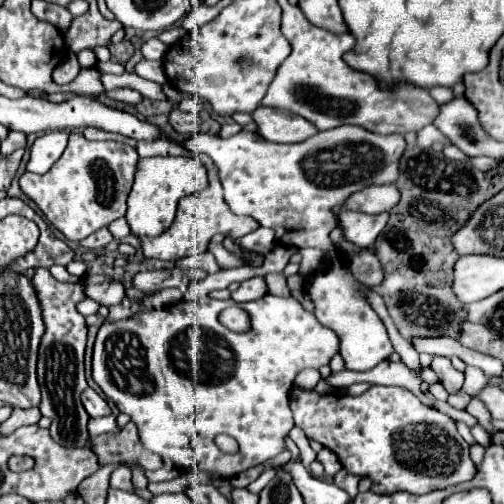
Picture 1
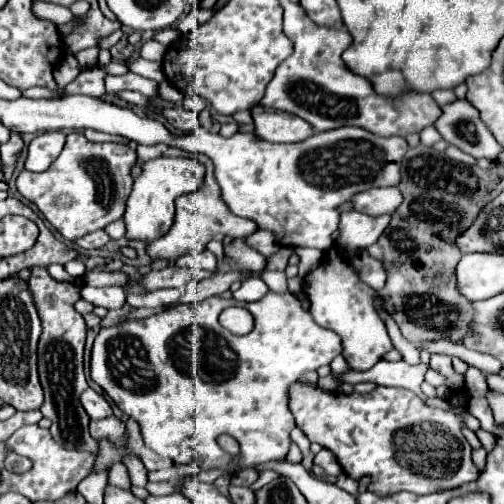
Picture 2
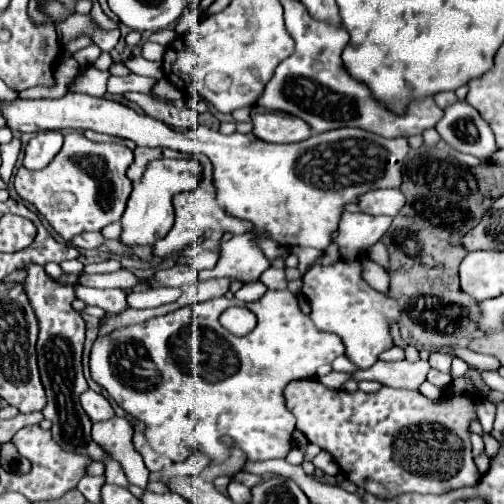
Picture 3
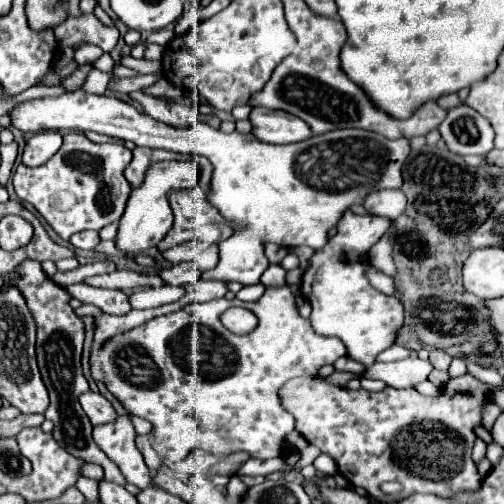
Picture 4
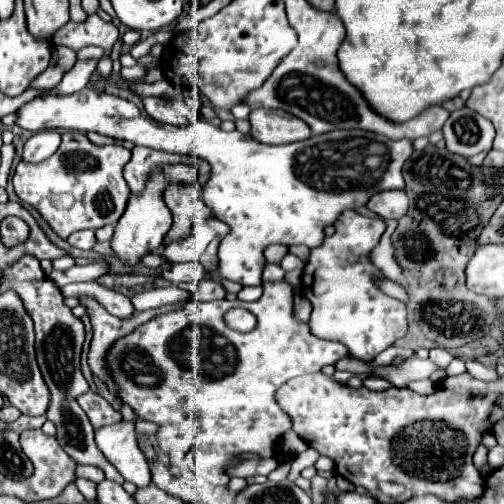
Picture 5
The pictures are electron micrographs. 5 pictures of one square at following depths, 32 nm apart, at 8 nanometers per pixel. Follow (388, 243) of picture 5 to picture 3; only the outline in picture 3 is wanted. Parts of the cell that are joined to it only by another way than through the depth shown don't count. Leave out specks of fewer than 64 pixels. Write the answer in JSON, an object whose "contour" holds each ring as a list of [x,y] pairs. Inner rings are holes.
{"contour":[[[377,242],[374,244],[368,249],[367,255],[371,260],[381,265],[387,272],[392,270],[387,247],[384,243]]]}

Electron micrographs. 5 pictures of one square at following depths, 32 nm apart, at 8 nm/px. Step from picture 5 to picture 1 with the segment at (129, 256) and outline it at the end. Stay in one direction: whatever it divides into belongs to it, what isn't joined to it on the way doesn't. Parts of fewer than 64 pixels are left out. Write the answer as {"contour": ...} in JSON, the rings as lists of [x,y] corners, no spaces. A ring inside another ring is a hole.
{"contour":[[[166,156],[166,158],[144,158],[138,162],[136,180],[132,192],[128,196],[128,212],[126,220],[130,226],[132,236],[160,236],[166,232],[174,220],[176,204],[182,196],[198,192],[208,186],[206,168],[196,158],[184,156]]]}

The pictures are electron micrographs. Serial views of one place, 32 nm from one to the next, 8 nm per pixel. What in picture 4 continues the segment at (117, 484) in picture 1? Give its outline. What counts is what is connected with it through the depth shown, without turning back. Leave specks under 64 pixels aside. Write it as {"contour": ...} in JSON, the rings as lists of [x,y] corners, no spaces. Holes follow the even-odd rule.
{"contour":[[[24,260],[20,266],[14,268],[18,274],[18,280],[12,280],[8,286],[14,286],[24,296],[34,320],[36,320],[36,352],[38,352],[38,366],[40,374],[46,382],[46,388],[50,392],[50,406],[44,412],[48,420],[54,422],[54,438],[56,442],[72,456],[82,458],[84,462],[92,462],[104,468],[106,480],[116,484],[126,484],[122,472],[114,462],[104,456],[104,452],[96,446],[92,440],[92,424],[88,416],[84,416],[84,410],[78,402],[78,396],[88,390],[88,382],[82,376],[80,366],[80,354],[82,354],[82,342],[84,342],[84,322],[74,314],[74,310],[68,304],[68,294],[64,288],[54,284],[42,270],[42,266],[36,260]]]}

